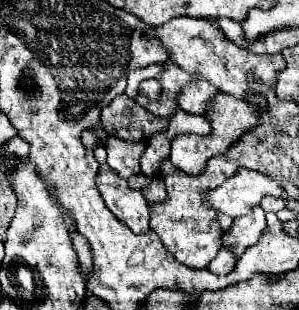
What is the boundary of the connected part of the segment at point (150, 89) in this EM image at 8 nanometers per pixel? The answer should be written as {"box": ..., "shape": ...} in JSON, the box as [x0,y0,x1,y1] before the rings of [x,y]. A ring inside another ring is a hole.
{"box":[141,79,159,99],"shape":[[[149,79],[149,81],[143,81],[141,83],[141,95],[147,95],[149,99],[159,99],[159,83],[155,79]]]}

